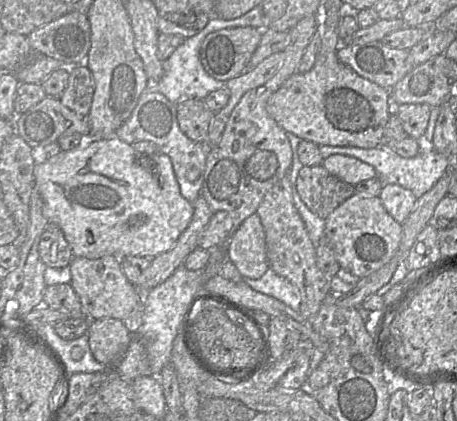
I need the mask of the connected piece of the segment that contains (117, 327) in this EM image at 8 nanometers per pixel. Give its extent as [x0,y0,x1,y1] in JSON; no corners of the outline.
[87,318,132,368]

